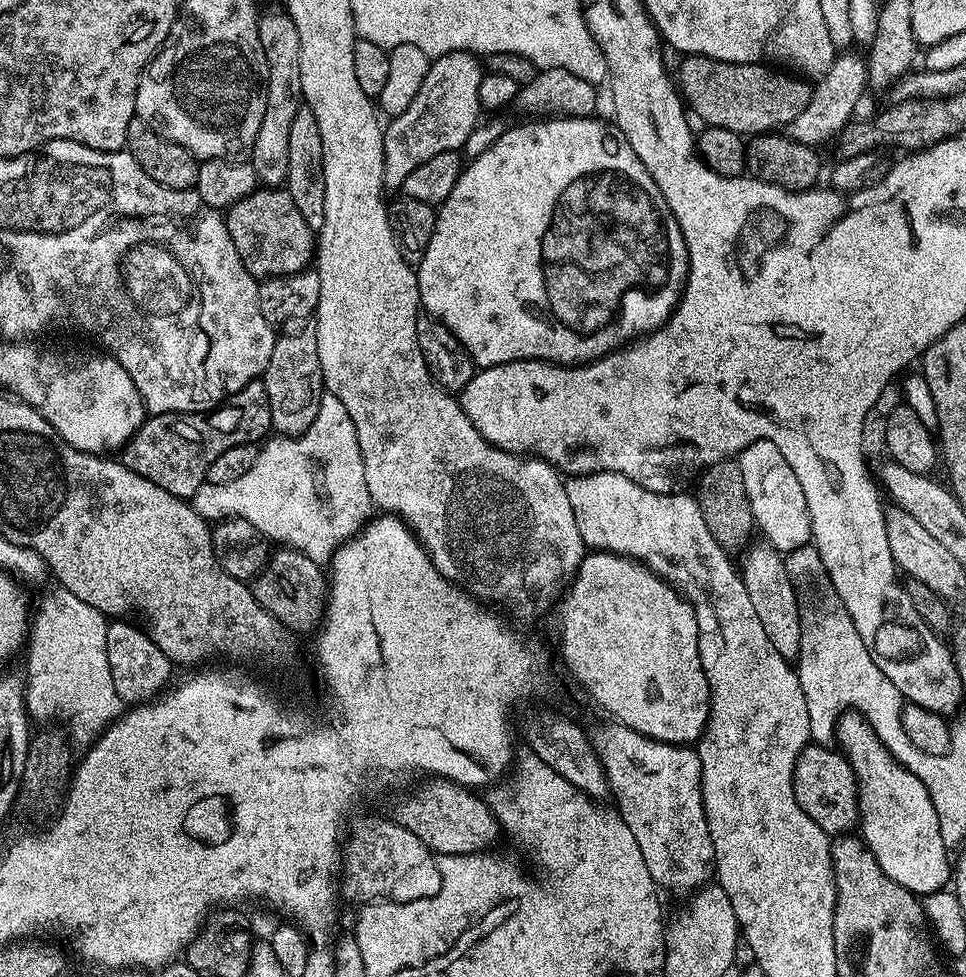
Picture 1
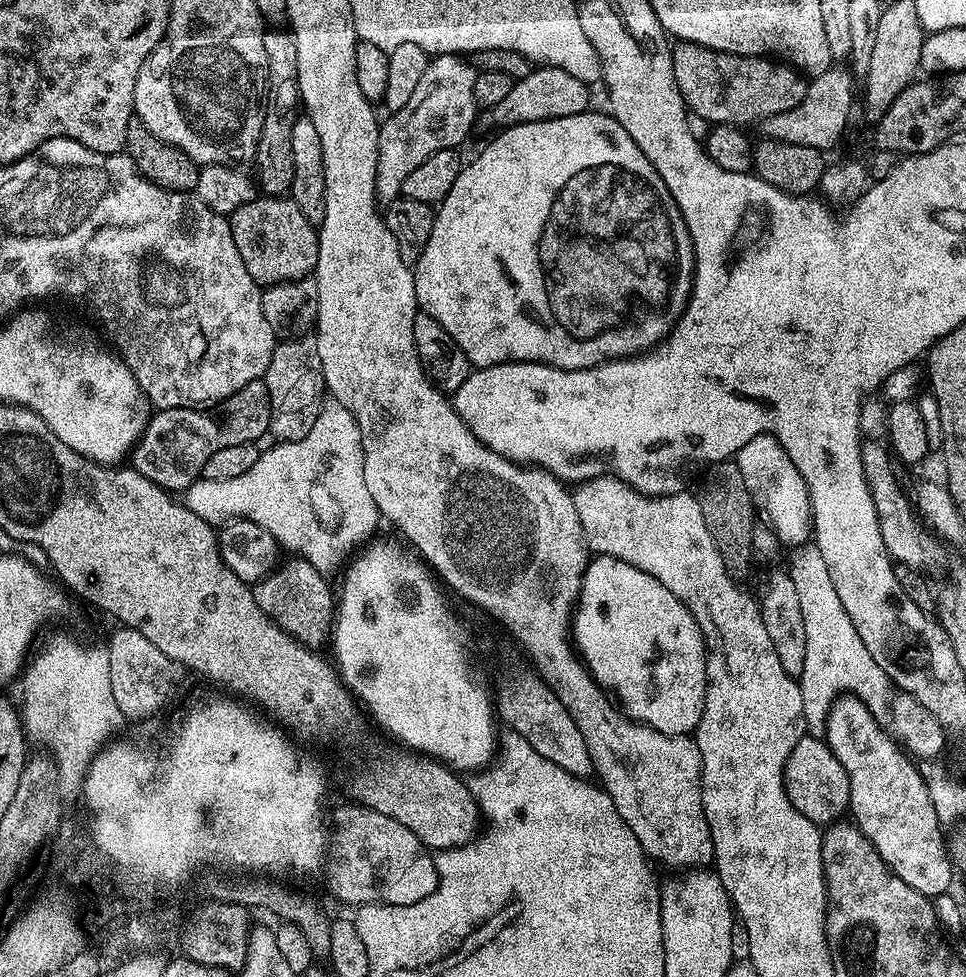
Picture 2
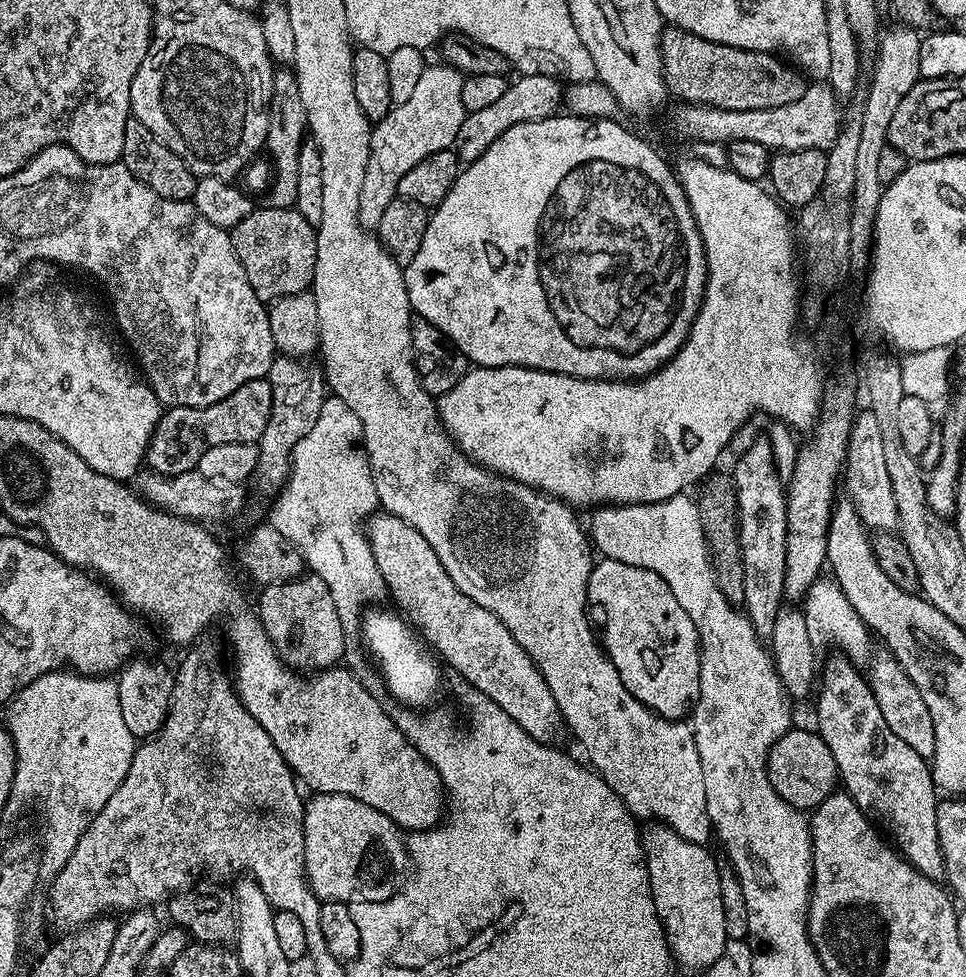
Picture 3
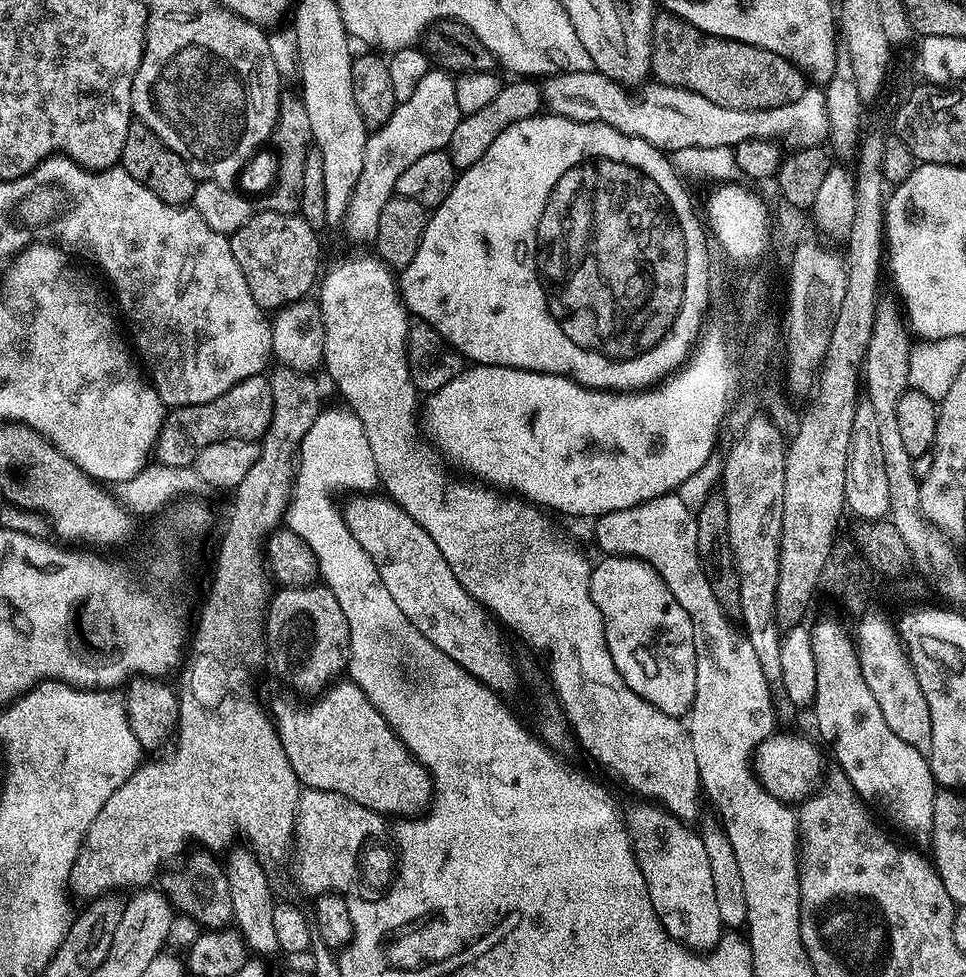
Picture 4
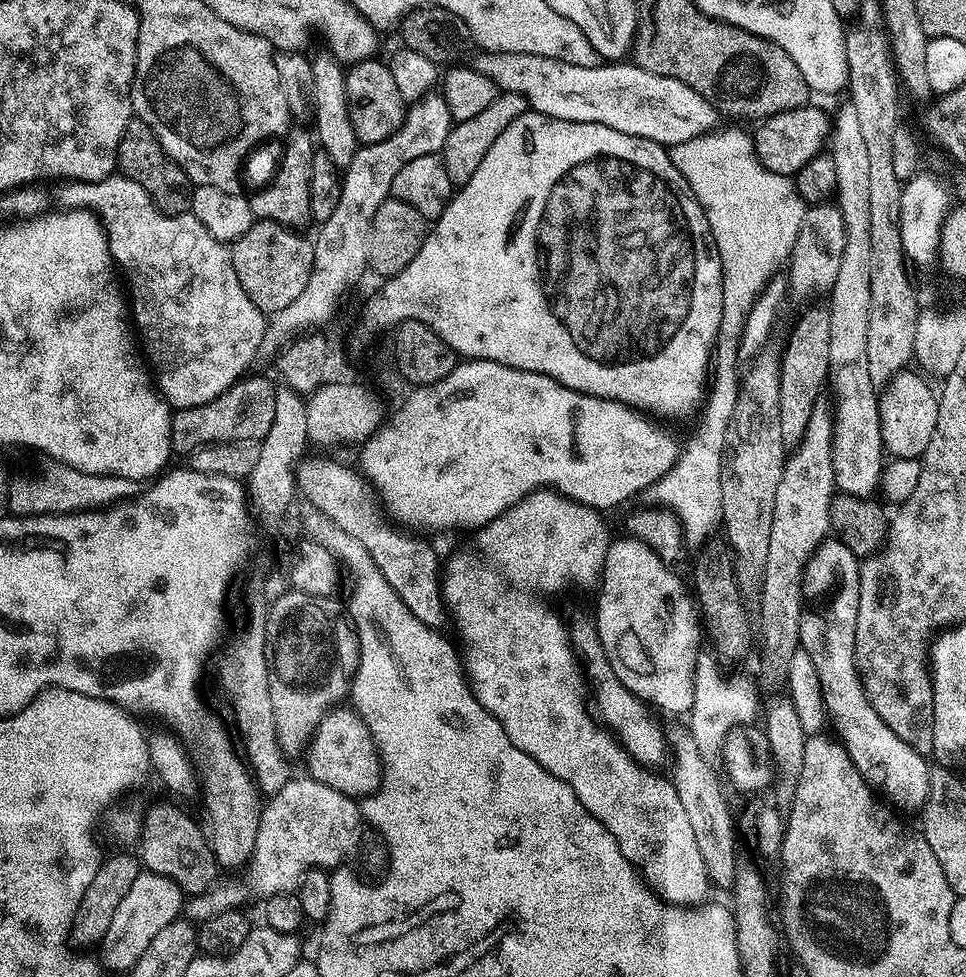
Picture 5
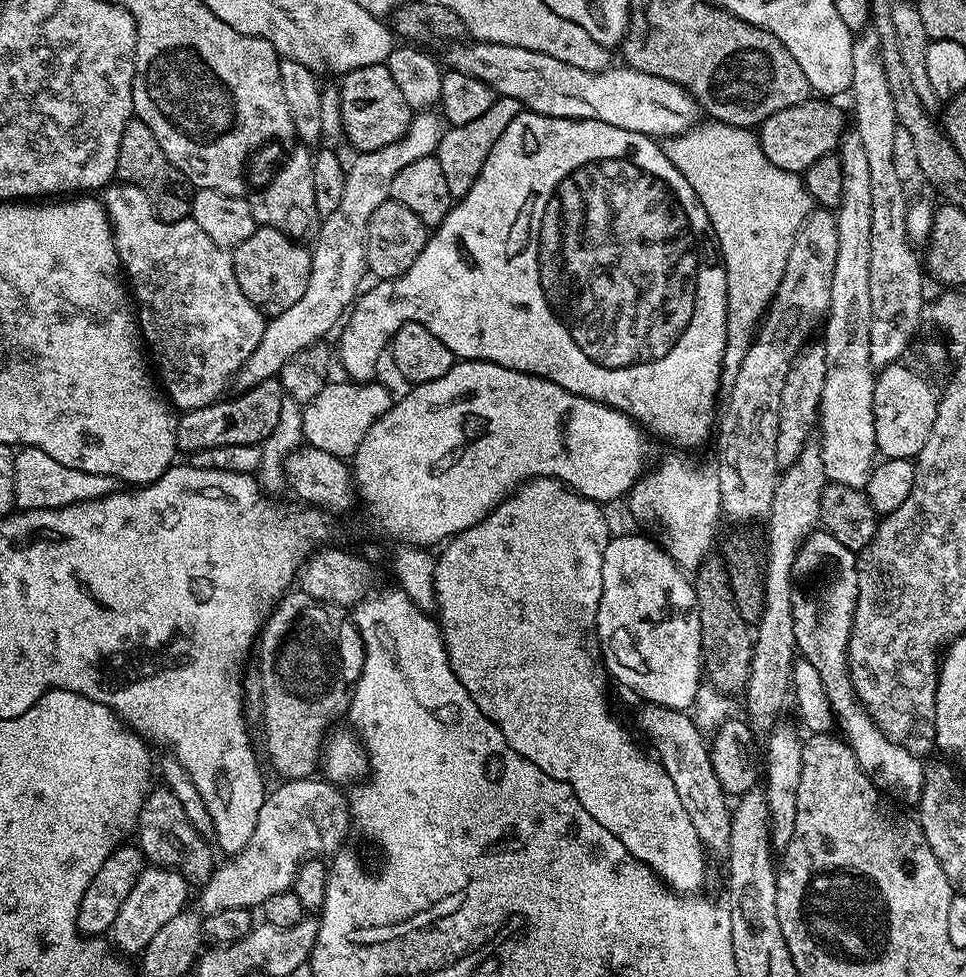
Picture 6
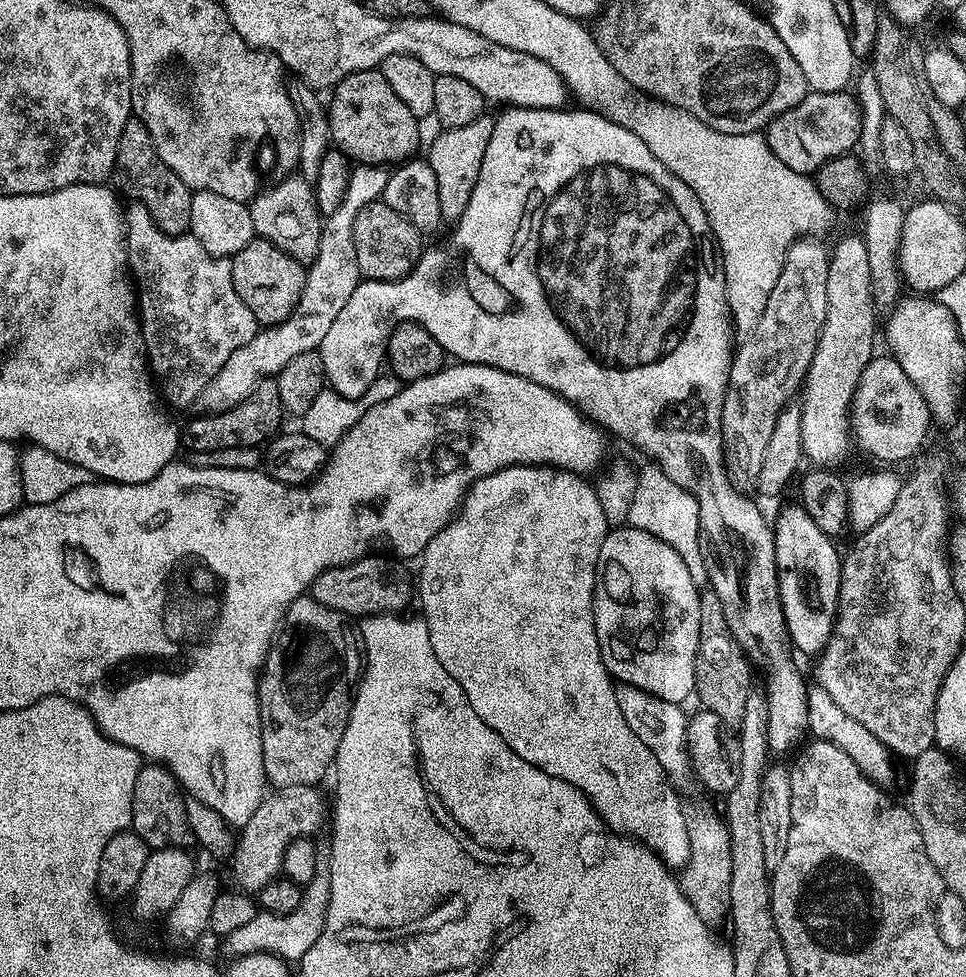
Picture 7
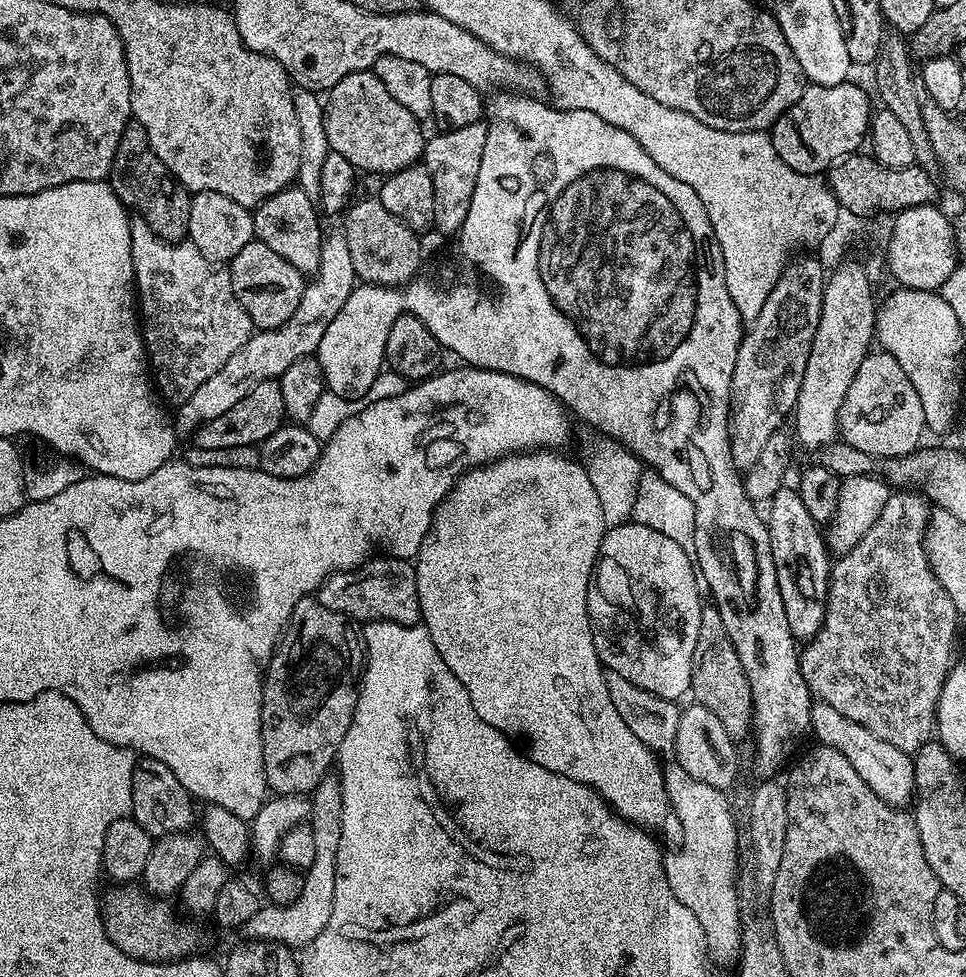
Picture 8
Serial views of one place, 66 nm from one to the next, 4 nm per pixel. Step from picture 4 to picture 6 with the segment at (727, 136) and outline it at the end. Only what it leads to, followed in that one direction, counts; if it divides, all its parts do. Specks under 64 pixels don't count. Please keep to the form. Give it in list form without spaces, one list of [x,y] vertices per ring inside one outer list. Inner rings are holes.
[[[457,42],[447,52],[447,67],[451,71],[486,82],[497,96],[514,98],[527,111],[540,116],[597,120],[653,138],[680,136],[698,123],[698,105],[691,94],[664,78],[654,78],[627,66],[586,72],[538,50],[483,42]]]

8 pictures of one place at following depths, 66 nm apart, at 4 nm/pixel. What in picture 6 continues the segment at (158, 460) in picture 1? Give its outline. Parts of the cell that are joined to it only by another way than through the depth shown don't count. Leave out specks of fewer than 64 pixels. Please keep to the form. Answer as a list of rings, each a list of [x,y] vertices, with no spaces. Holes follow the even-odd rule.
[[[279,379],[258,382],[253,388],[235,394],[237,396],[232,396],[229,400],[220,398],[215,404],[179,413],[176,420],[176,446],[181,453],[201,452],[214,446],[263,445],[264,440],[274,434],[274,426],[278,426],[278,417],[282,414],[282,402],[286,399]]]

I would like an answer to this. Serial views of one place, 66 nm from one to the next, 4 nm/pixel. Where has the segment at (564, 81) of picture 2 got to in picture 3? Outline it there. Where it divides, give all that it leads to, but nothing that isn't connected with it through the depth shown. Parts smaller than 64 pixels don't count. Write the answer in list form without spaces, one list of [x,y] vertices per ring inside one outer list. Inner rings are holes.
[[[520,74],[515,78],[517,80],[513,79],[509,83],[502,98],[497,98],[483,110],[474,110],[465,115],[454,145],[456,158],[461,165],[467,166],[482,158],[482,154],[486,154],[486,150],[490,150],[490,146],[494,146],[494,142],[498,142],[498,138],[502,138],[506,130],[510,130],[510,126],[518,126],[522,122],[538,122],[547,116],[557,115],[562,104],[562,88],[553,77]]]

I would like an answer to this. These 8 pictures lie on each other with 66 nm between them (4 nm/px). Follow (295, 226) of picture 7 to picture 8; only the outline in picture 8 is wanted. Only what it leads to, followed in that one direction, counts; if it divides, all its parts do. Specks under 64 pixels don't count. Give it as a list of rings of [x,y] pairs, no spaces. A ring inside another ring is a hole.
[[[299,186],[283,188],[278,194],[267,196],[252,212],[252,234],[270,250],[286,258],[290,266],[305,274],[315,274],[322,258],[325,233],[320,232],[321,213],[317,205],[303,193]]]

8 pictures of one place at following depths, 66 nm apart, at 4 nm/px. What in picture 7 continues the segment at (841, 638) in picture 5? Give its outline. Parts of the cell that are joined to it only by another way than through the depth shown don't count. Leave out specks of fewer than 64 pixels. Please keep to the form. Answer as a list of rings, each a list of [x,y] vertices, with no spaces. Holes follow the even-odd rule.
[[[803,506],[784,508],[780,517],[774,520],[774,558],[776,576],[780,579],[780,604],[784,608],[784,621],[788,627],[791,647],[797,653],[815,657],[823,652],[836,628],[836,618],[840,610],[840,565],[842,552],[836,549],[837,541],[828,536],[814,523],[814,518],[806,514]]]

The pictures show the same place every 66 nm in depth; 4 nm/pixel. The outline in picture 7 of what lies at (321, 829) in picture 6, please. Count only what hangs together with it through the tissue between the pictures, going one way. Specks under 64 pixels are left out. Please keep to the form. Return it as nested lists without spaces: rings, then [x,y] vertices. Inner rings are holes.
[[[290,786],[269,791],[264,801],[254,810],[250,822],[239,829],[236,847],[230,857],[232,880],[237,889],[248,894],[259,893],[261,888],[281,875],[284,855],[296,840],[315,837],[315,832],[326,824],[326,800],[316,786]]]

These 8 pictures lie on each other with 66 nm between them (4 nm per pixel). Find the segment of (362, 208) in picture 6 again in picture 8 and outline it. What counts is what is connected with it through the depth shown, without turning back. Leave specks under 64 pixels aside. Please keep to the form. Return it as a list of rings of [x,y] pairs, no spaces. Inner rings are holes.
[[[343,231],[328,232],[322,242],[322,258],[314,278],[309,279],[304,286],[302,302],[298,302],[298,310],[282,326],[253,331],[252,336],[246,342],[246,346],[240,347],[218,374],[213,374],[186,398],[184,404],[179,405],[174,412],[174,423],[177,433],[191,434],[197,428],[201,428],[210,418],[219,418],[230,410],[230,406],[242,402],[258,382],[267,380],[279,380],[281,374],[298,362],[298,358],[306,358],[313,355],[322,342],[322,334],[326,334],[326,326],[334,322],[338,310],[346,306],[346,298],[358,287],[358,277],[354,270],[354,258],[350,254],[348,237]]]

